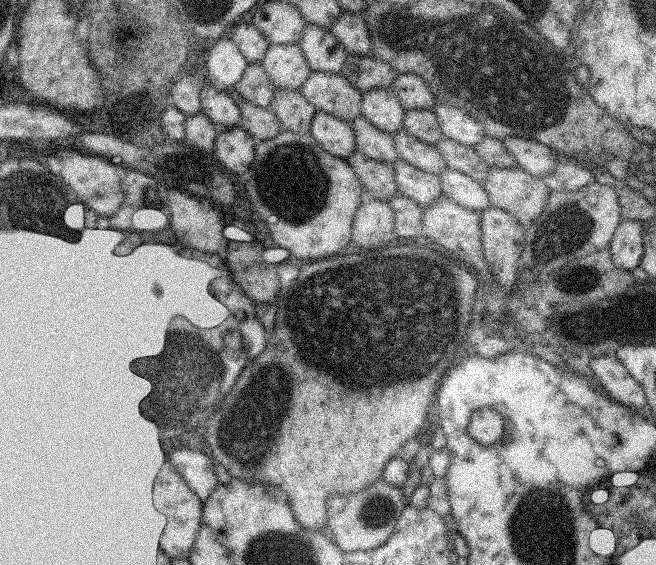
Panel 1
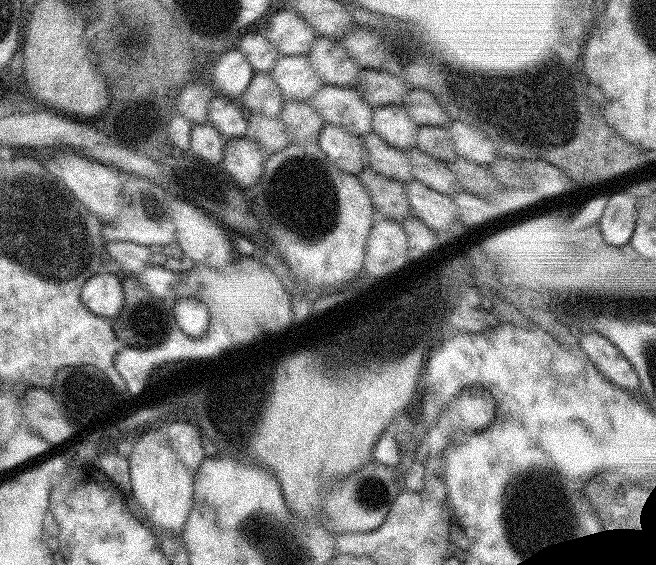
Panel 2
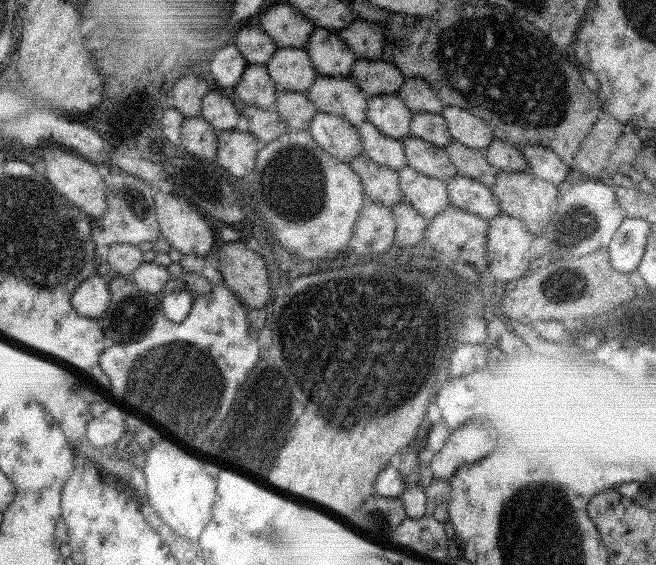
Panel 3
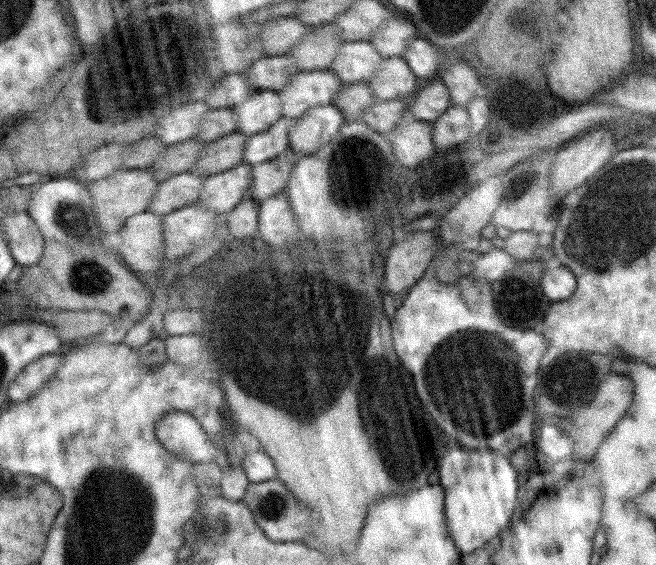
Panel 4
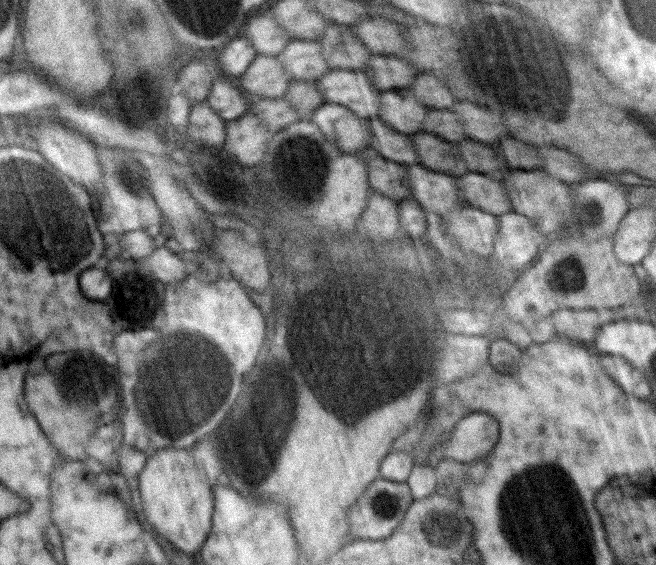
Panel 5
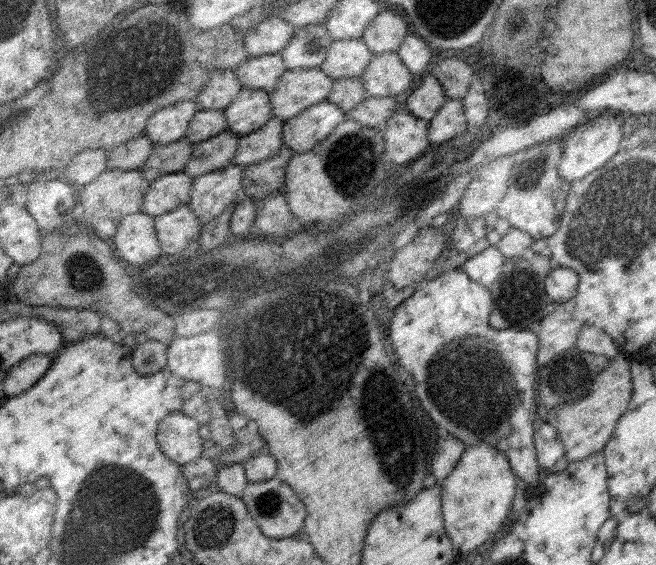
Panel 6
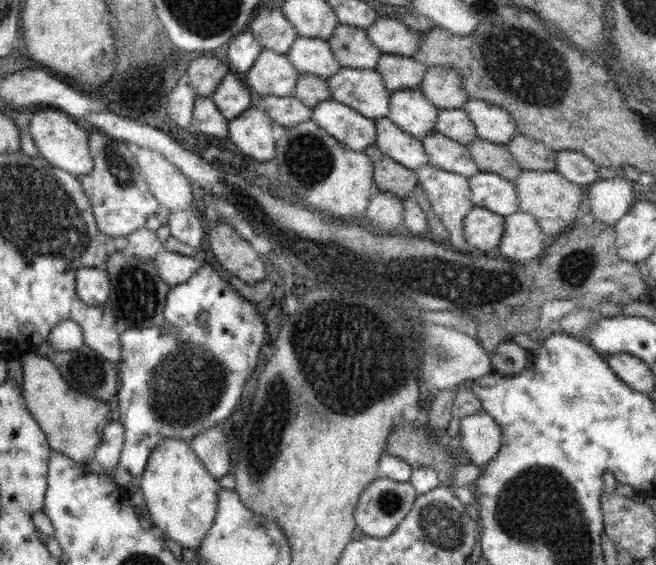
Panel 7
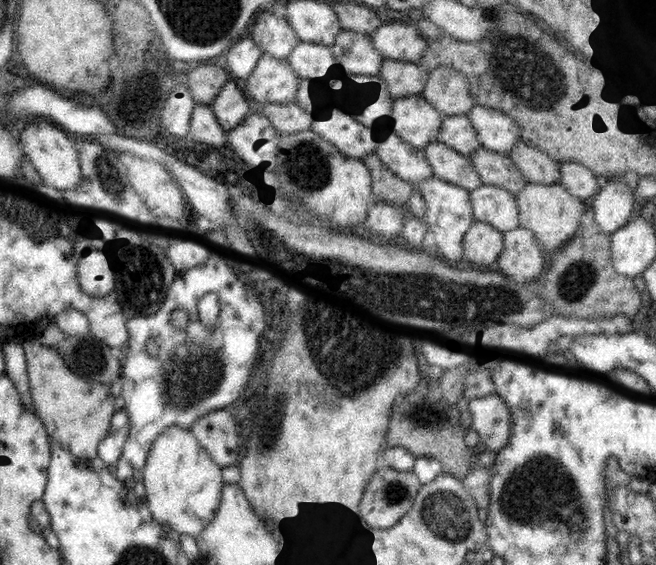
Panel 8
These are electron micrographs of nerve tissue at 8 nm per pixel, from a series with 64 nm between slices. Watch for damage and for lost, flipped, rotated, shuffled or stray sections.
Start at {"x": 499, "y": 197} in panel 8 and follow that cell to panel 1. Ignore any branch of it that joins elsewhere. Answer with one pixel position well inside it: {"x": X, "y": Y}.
{"x": 457, "y": 187}

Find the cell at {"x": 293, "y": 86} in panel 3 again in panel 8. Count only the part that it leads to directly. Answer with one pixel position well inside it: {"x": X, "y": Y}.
{"x": 312, "y": 62}

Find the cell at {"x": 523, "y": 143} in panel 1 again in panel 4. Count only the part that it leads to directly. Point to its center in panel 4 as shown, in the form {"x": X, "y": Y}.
{"x": 104, "y": 161}

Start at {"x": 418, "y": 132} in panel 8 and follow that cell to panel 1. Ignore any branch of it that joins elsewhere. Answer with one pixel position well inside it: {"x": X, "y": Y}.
{"x": 381, "y": 108}

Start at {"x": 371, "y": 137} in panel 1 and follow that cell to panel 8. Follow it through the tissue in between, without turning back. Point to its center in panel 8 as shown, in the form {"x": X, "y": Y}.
{"x": 407, "y": 163}

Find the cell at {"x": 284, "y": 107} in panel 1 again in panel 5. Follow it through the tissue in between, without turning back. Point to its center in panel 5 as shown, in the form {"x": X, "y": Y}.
{"x": 303, "y": 97}

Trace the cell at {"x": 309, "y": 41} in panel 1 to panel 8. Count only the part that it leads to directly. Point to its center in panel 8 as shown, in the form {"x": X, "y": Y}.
{"x": 355, "y": 53}

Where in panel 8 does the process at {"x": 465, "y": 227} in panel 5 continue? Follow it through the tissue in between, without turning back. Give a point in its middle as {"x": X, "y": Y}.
{"x": 481, "y": 246}

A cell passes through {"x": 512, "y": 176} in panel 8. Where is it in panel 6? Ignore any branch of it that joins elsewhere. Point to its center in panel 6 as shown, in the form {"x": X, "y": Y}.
{"x": 169, "y": 159}

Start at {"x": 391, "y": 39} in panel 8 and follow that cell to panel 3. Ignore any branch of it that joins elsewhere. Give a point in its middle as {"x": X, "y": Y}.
{"x": 365, "y": 39}

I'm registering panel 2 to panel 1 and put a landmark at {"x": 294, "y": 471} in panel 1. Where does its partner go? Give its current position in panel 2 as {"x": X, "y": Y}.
{"x": 281, "y": 443}

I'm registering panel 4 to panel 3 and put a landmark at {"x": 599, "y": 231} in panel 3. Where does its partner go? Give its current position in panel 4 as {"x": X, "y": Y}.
{"x": 54, "y": 227}

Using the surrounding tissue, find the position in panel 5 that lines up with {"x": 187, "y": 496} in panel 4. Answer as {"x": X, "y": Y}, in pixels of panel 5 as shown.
{"x": 468, "y": 496}

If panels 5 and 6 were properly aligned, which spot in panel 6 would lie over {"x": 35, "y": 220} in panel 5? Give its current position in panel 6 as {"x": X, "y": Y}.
{"x": 620, "y": 220}

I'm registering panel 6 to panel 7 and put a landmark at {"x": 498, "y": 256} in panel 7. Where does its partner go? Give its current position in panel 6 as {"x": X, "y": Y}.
{"x": 157, "y": 256}

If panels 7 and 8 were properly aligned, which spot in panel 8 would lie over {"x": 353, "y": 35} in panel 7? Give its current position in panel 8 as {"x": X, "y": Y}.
{"x": 351, "y": 41}

